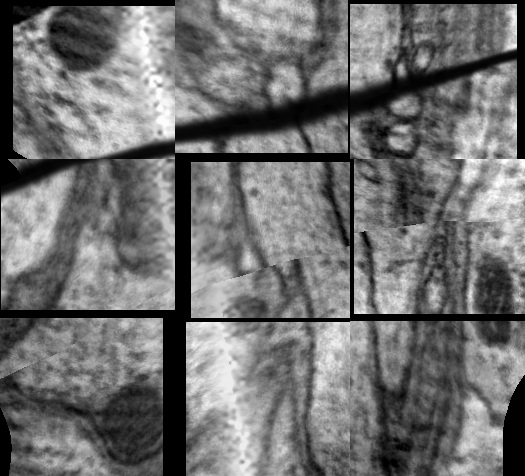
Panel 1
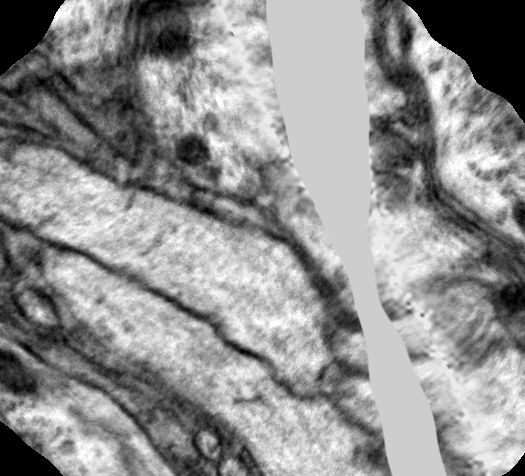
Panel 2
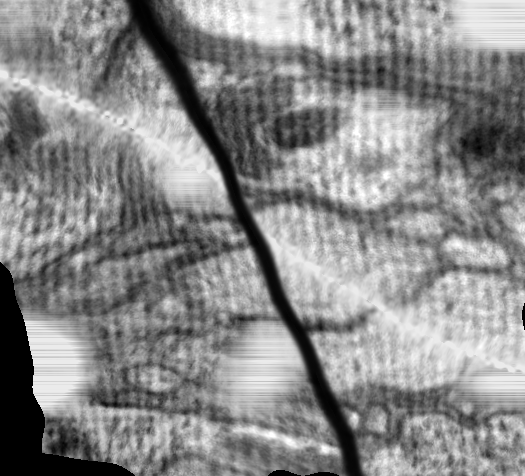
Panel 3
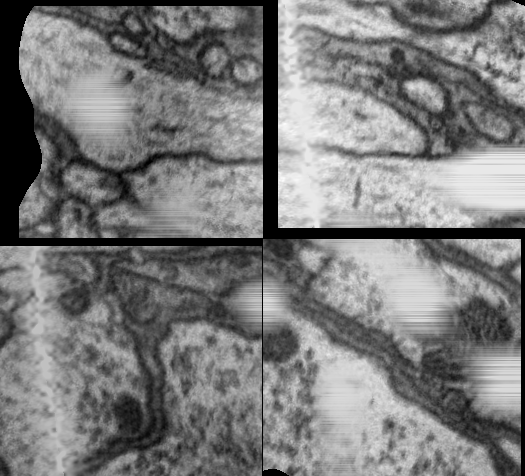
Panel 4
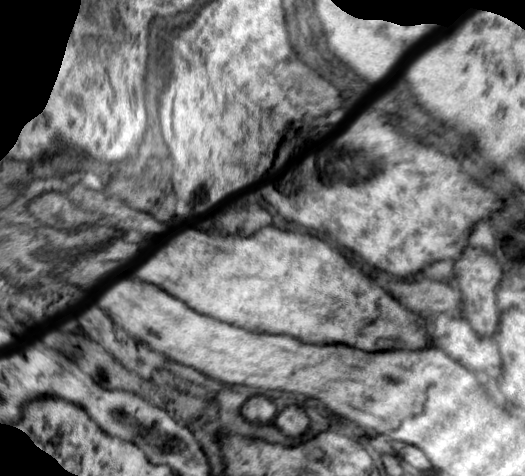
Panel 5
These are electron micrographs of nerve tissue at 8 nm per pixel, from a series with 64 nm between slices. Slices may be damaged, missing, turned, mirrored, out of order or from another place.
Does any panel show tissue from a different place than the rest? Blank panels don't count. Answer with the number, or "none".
none

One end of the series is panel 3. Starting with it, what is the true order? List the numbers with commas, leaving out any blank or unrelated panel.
3, 5, 4, 2, 1

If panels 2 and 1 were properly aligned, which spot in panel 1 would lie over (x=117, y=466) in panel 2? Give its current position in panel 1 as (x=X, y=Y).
(x=494, y=191)

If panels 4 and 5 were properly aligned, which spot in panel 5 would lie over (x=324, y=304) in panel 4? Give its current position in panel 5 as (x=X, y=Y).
(x=467, y=188)

